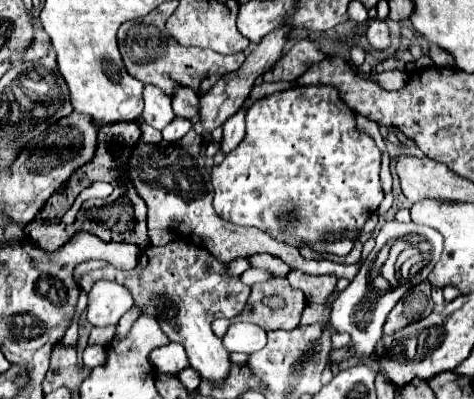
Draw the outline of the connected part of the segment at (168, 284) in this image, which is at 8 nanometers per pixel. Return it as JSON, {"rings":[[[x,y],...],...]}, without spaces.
{"rings":[[[187,241],[169,243],[165,247],[147,247],[139,257],[139,263],[131,271],[121,271],[117,267],[105,267],[87,273],[79,285],[89,291],[99,279],[119,281],[119,285],[131,291],[131,297],[141,313],[151,313],[163,333],[185,347],[191,367],[195,367],[201,377],[221,379],[229,371],[229,351],[221,345],[221,339],[211,331],[211,323],[219,317],[235,317],[247,307],[251,289],[239,281],[239,277],[225,275],[225,265],[211,257],[205,249],[199,249]]]}

